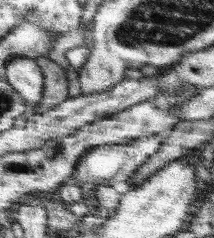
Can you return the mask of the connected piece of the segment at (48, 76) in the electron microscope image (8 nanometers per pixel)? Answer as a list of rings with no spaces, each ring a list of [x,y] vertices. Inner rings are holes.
[[[37,56],[37,66],[43,73],[43,96],[40,106],[32,109],[29,114],[43,113],[60,105],[68,99],[68,76],[64,68],[53,62],[48,56]]]

